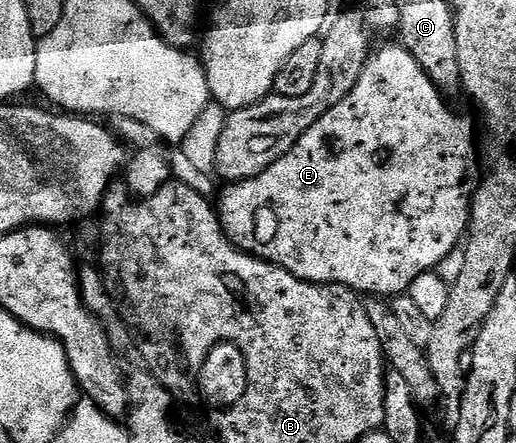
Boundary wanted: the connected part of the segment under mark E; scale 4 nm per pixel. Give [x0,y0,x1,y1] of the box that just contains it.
[218,45,478,297]

